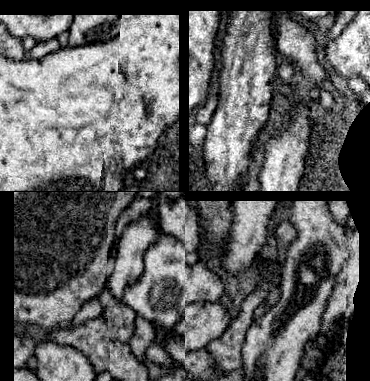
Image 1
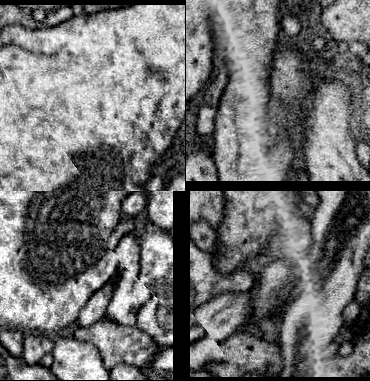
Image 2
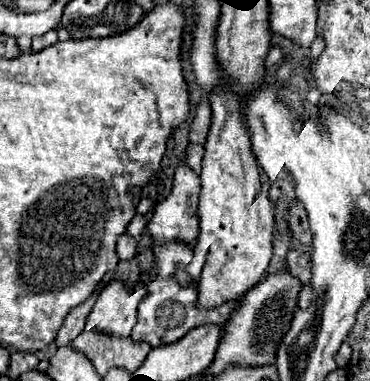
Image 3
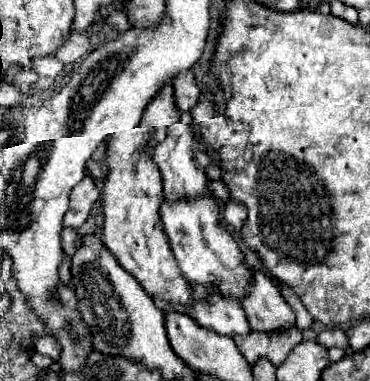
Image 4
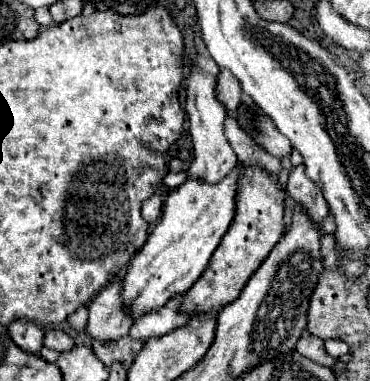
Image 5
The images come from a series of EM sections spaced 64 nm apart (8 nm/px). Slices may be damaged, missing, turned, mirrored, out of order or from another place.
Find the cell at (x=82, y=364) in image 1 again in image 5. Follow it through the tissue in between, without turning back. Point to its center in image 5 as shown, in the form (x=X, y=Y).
(x=82, y=372)

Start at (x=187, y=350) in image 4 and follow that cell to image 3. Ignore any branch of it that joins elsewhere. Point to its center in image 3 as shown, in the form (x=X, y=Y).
(x=173, y=364)

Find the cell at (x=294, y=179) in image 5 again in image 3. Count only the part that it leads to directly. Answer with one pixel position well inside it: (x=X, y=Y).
(x=298, y=218)

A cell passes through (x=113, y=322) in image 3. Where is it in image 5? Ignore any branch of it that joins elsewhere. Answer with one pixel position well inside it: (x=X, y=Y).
(x=107, y=322)

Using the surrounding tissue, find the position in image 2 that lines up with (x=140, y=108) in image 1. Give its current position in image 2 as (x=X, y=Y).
(x=157, y=101)

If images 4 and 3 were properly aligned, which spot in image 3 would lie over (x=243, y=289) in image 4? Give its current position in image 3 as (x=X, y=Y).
(x=134, y=303)

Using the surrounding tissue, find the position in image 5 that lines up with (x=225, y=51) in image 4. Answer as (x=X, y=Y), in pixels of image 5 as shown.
(x=184, y=50)

